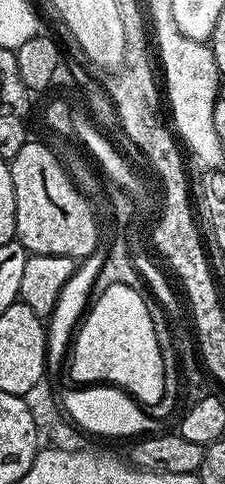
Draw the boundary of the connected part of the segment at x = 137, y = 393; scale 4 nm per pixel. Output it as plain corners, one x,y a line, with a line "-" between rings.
99,294
94,306
88,307
88,322
80,323
69,352
69,372
79,386
110,385
124,390
143,406
152,406
162,400
165,374
162,368
161,346
157,342
153,318
146,298
140,295
130,300
127,296

